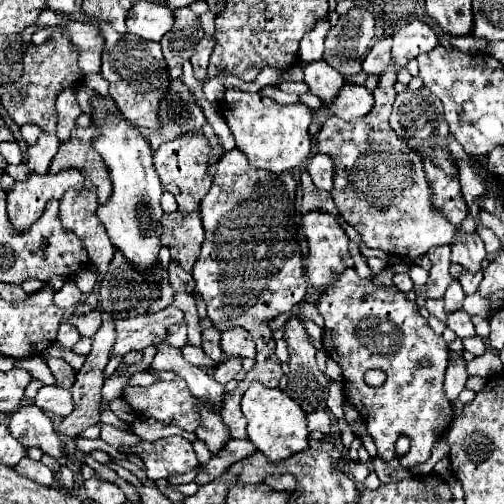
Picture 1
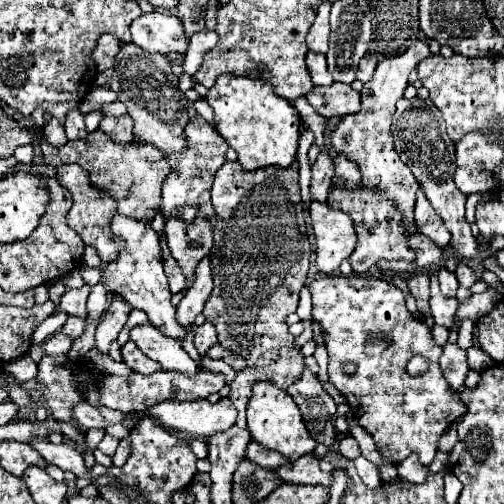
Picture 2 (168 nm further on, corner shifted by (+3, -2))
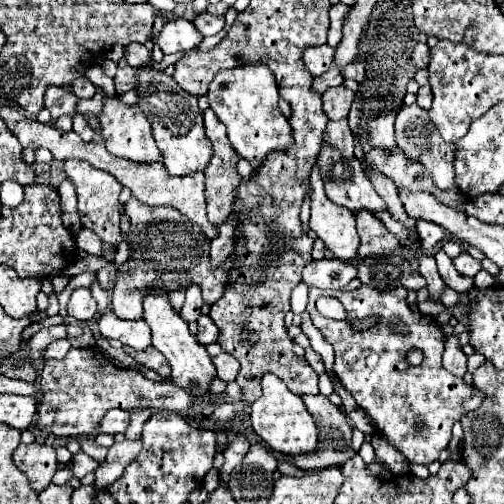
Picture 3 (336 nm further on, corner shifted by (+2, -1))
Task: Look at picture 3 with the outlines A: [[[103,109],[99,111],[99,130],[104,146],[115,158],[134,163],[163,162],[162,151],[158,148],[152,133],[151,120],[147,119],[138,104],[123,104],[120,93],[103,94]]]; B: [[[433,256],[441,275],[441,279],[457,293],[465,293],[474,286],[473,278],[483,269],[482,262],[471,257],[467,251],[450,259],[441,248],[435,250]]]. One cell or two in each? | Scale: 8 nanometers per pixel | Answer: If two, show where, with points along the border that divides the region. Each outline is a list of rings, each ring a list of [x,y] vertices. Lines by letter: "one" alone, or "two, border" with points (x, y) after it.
A: one
B: two, border (452, 259), (453, 266), (459, 272), (472, 278)

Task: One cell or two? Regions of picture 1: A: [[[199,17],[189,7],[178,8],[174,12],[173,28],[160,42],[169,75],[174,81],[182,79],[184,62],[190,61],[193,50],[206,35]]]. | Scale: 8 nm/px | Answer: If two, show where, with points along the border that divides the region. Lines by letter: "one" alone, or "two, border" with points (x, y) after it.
A: one

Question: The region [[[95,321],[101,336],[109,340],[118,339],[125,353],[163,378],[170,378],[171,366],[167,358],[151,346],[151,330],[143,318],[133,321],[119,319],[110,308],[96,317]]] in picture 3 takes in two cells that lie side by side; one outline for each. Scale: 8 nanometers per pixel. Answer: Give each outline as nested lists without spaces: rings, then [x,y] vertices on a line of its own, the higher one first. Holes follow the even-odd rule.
[[[110,308],[95,319],[97,329],[105,339],[118,339],[123,346],[129,346],[137,351],[144,351],[151,346],[150,327],[143,318],[133,321],[119,319]]]
[[[123,346],[122,349],[141,365],[147,367],[147,369],[156,371],[165,379],[170,378],[172,372],[171,366],[169,365],[167,358],[160,354],[155,347],[147,347],[144,351],[137,351],[129,346]]]

